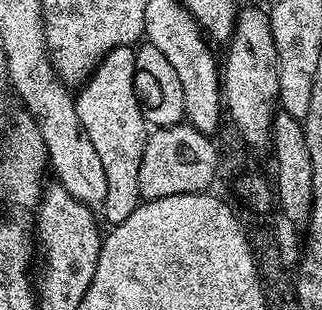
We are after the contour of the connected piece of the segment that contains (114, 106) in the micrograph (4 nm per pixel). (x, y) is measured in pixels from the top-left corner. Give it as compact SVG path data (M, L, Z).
M131 47L110 49L79 92L75 101L80 121L90 142L94 142L94 150L98 150L98 158L102 158L102 170L106 170L106 198L102 211L109 225L115 226L126 222L126 218L130 218L130 214L134 214L136 207L142 203L138 170L142 166L144 143L150 135L138 95L135 51Z

